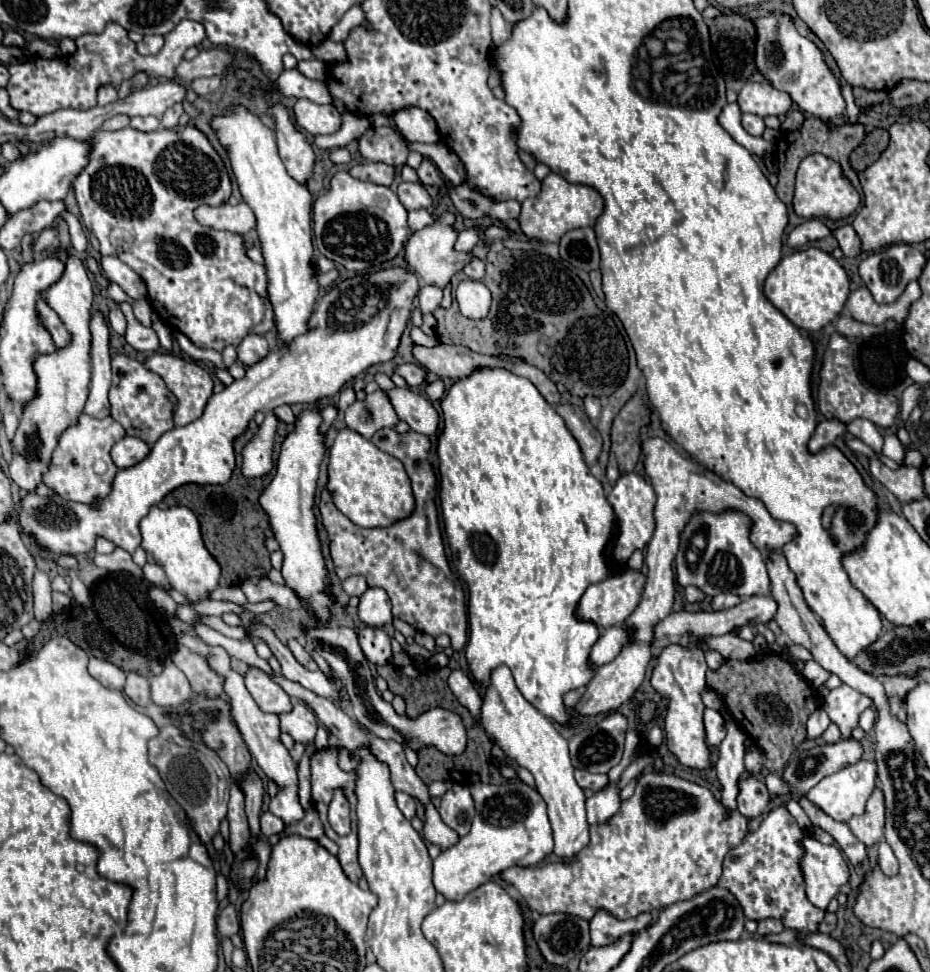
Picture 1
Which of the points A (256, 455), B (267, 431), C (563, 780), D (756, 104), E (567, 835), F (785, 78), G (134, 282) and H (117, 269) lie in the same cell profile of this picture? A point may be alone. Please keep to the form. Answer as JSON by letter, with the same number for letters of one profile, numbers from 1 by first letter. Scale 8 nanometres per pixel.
{"A":1,"B":1,"C":2,"D":3,"E":2,"F":4,"G":5,"H":5}

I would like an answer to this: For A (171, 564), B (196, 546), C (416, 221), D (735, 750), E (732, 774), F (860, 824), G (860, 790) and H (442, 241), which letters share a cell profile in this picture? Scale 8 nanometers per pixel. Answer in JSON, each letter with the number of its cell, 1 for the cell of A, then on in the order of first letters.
{"A":1,"B":1,"C":2,"D":3,"E":3,"F":4,"G":5,"H":6}

